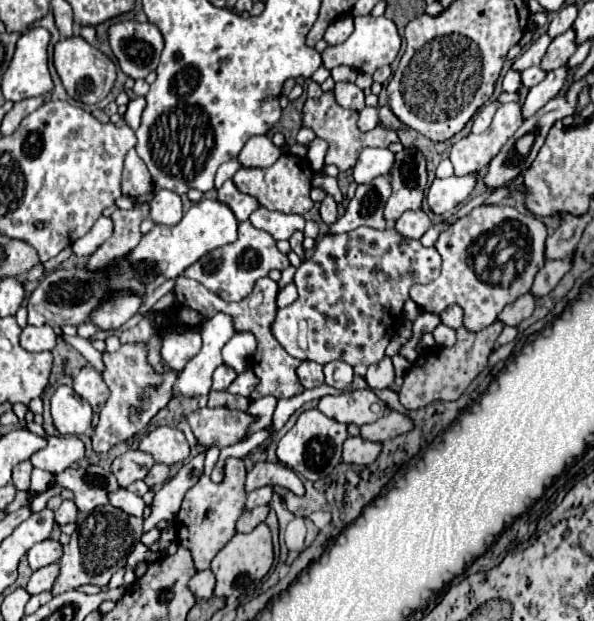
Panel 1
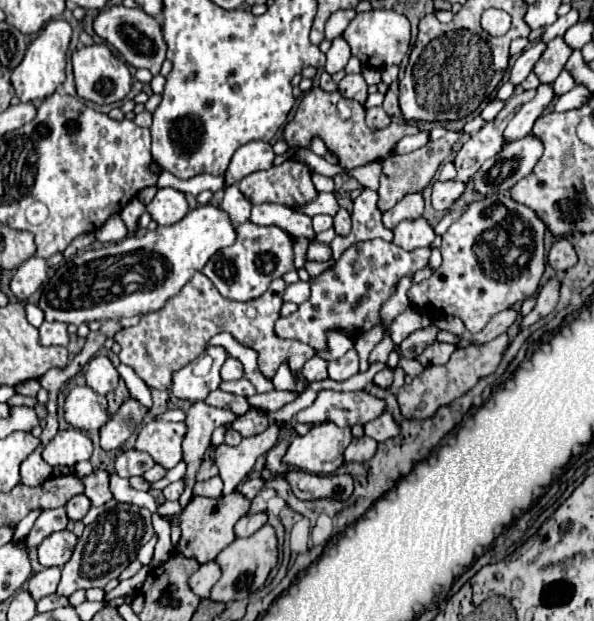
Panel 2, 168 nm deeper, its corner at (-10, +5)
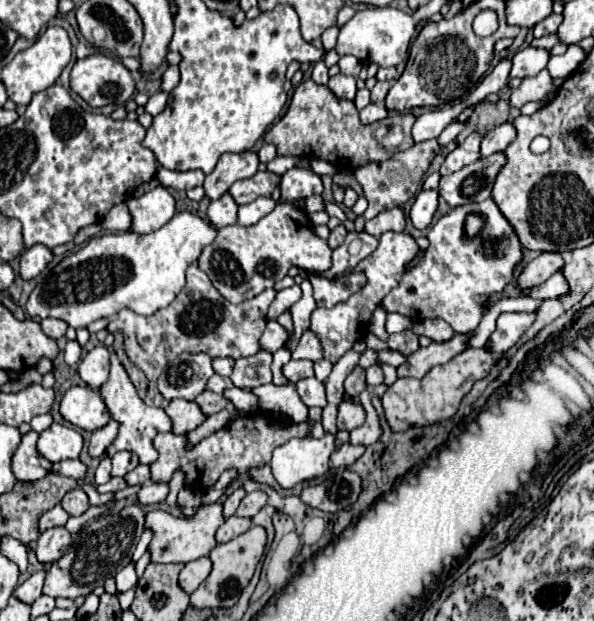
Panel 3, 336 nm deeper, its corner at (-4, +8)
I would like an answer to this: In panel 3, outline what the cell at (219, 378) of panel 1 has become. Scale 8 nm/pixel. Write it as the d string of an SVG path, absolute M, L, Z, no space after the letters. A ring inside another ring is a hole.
M214 359L212 367L218 375L230 375L232 367L234 367L234 359Z

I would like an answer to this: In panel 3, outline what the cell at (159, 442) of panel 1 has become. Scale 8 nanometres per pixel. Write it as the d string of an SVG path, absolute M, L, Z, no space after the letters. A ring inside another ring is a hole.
M112 353L112 369L110 369L110 379L108 383L100 389L102 397L104 397L104 403L106 407L110 409L112 413L112 419L116 419L120 423L120 431L118 431L118 437L114 439L114 443L108 447L108 455L114 455L116 451L132 451L140 457L140 463L154 463L158 453L152 445L152 437L156 437L156 433L162 433L162 431L170 431L172 429L172 421L170 417L164 413L164 409L158 409L158 407L148 407L142 403L142 399L138 397L134 385L130 383L124 367L120 365L118 357Z

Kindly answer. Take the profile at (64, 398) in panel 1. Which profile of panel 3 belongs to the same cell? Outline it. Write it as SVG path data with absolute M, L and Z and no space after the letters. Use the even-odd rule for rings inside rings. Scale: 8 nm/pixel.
M70 387L60 403L60 413L72 425L96 431L110 421L110 413L102 395L90 387Z

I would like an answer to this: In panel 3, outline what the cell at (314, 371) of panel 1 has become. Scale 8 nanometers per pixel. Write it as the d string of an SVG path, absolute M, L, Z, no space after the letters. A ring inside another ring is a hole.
M290 361L284 365L284 375L290 383L296 383L304 377L314 377L314 363L312 361Z

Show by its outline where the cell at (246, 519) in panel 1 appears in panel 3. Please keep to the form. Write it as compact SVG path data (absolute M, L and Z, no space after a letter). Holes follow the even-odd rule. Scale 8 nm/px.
M232 515L232 517L226 519L224 525L216 531L216 541L218 541L218 543L226 543L226 541L230 541L230 539L246 533L250 527L252 527L252 519L250 519L250 517L236 517L236 515Z

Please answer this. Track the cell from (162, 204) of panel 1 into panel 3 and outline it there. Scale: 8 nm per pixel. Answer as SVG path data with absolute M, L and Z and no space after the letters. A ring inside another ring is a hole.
M162 185L144 193L138 199L128 199L128 207L132 213L132 231L140 235L160 229L176 213L176 201Z

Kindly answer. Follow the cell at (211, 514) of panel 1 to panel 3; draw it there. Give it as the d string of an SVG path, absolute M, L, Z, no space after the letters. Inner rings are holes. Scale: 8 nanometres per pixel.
M202 505L192 517L174 517L168 511L150 511L146 515L146 527L154 531L154 537L148 545L152 563L190 563L200 557L206 557L216 547L216 529L224 523L222 505Z

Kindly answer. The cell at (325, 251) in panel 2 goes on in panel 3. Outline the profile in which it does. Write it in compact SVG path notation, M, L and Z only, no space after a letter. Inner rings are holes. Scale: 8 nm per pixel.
M296 165L282 175L280 191L284 201L277 202L272 213L268 213L264 219L250 227L228 225L218 229L218 237L208 247L204 247L198 259L198 267L208 273L212 285L230 303L252 299L264 289L274 287L274 283L282 279L292 265L306 269L308 273L320 273L330 267L332 249L328 247L328 241L312 233L308 215L294 205L296 199L322 195L322 179L310 167Z

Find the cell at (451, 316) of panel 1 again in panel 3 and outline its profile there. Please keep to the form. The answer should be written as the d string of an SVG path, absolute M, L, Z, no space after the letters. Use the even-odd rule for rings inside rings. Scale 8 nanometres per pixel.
M424 319L424 321L418 321L414 331L418 335L430 337L432 341L448 341L454 335L454 329L446 321L442 321L442 319Z

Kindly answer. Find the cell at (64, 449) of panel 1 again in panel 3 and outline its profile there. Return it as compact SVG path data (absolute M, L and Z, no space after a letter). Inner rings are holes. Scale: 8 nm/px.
M52 423L46 431L40 433L38 451L50 463L58 463L64 459L78 459L82 451L82 435L60 423Z

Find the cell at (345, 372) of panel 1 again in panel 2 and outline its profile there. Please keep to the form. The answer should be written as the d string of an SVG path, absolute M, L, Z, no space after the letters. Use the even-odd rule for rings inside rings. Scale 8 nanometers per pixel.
M352 348L342 358L328 362L328 378L330 380L348 380L358 372L358 352Z

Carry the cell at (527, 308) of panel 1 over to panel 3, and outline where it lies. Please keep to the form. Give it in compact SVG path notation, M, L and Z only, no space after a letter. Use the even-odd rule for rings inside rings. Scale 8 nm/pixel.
M456 333L450 341L430 343L428 347L420 347L416 353L408 357L404 365L398 367L398 377L422 379L432 367L448 363L452 357L462 353L468 347L468 337L472 337L472 333Z

